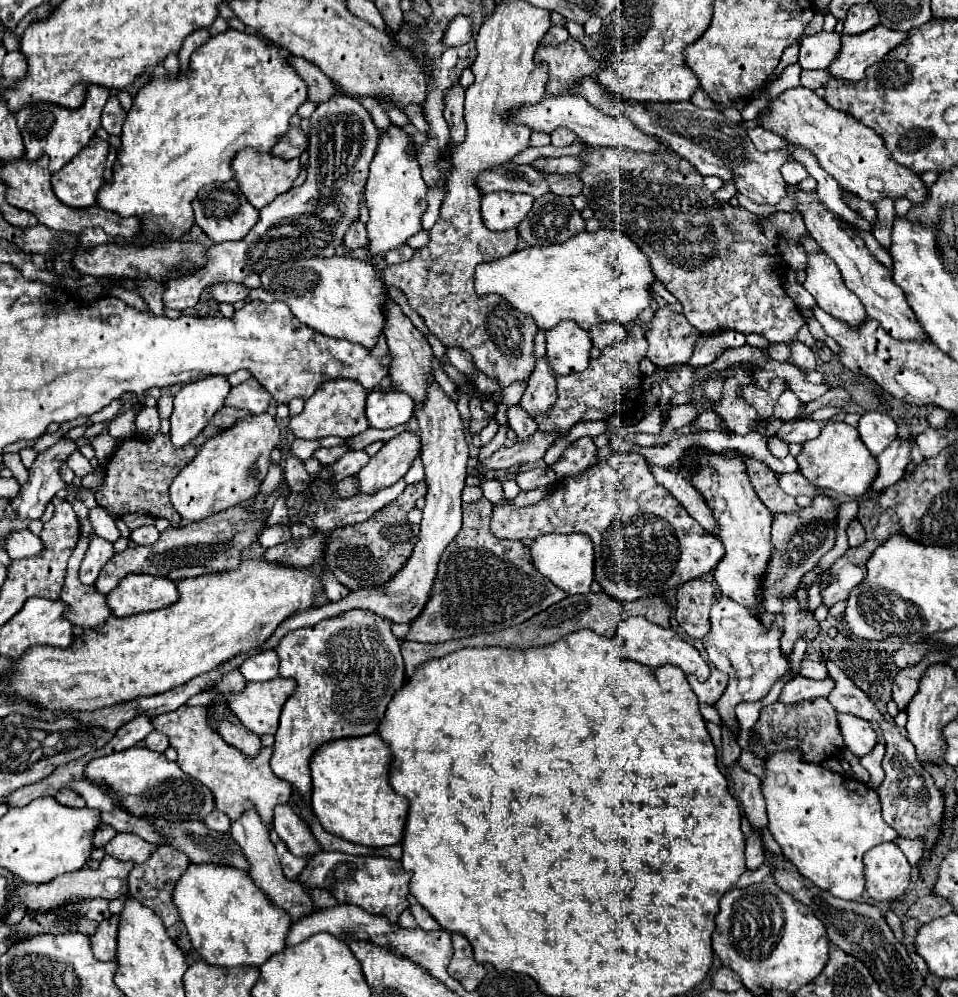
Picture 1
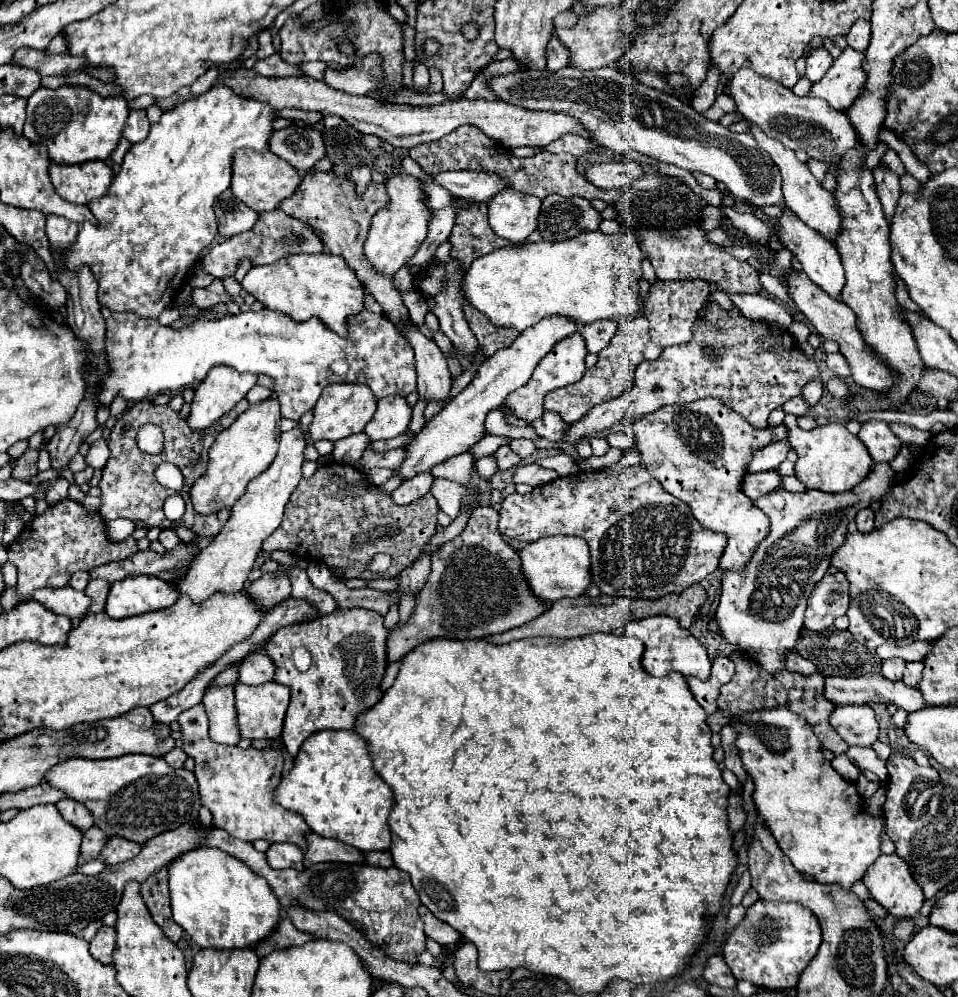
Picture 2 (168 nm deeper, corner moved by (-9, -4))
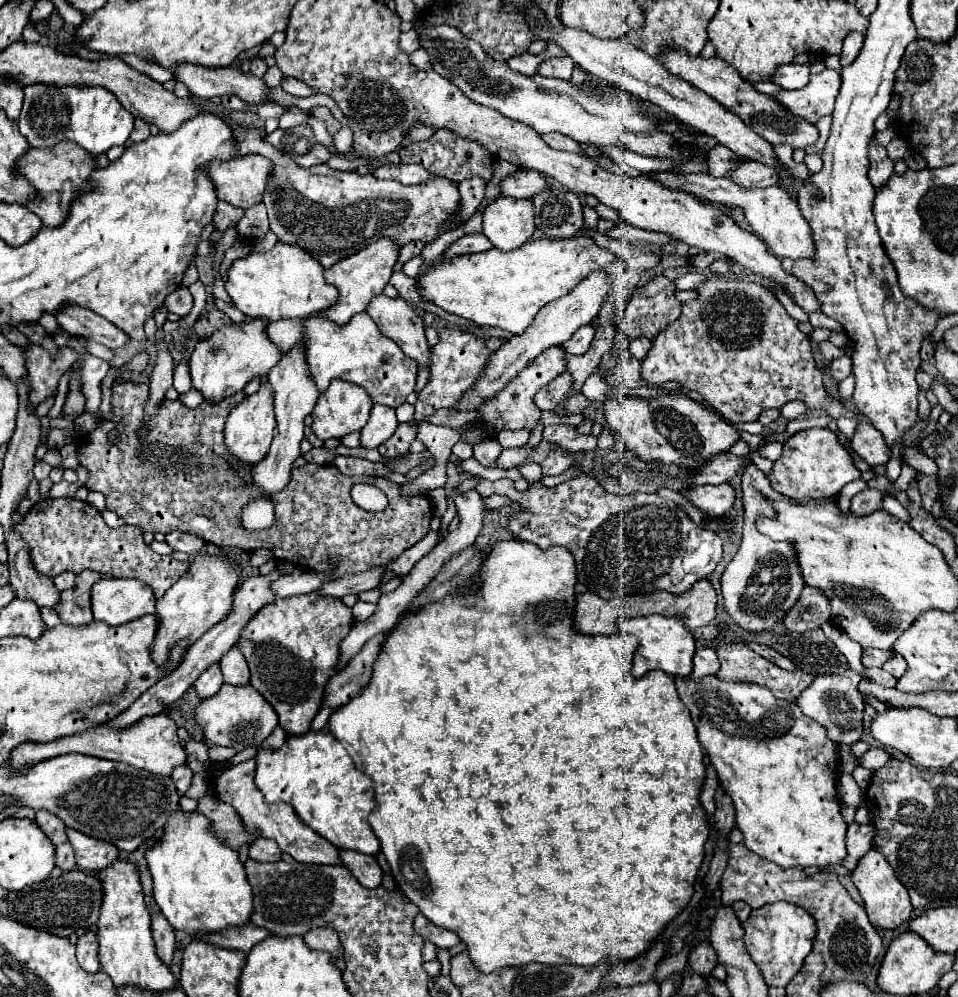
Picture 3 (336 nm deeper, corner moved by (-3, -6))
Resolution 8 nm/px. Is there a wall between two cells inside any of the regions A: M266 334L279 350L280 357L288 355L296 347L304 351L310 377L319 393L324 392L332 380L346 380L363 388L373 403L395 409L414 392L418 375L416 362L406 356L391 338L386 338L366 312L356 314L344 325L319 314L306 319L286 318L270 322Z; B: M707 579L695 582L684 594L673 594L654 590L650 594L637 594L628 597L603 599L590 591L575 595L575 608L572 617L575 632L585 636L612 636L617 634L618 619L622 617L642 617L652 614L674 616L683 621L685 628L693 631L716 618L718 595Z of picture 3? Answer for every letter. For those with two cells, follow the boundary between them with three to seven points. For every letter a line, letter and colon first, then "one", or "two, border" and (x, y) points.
A: one
B: one

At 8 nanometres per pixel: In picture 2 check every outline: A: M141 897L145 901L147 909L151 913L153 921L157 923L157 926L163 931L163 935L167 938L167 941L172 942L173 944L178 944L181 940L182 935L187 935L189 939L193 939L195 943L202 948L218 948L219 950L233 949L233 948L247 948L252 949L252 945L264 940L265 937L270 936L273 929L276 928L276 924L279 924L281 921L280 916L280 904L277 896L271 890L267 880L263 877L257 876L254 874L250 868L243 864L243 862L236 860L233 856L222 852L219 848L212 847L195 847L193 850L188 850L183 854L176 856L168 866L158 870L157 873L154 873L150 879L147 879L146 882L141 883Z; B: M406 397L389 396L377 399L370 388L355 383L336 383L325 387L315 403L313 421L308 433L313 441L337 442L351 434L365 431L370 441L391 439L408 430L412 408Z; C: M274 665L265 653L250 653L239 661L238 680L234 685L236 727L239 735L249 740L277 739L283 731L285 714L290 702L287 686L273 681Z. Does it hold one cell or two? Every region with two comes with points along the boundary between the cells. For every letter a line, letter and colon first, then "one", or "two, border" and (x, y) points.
A: two, border (167, 866), (167, 890), (172, 919), (185, 933)
B: two, border (378, 399), (374, 413), (364, 426), (364, 430)
C: two, border (272, 681), (256, 685), (237, 683)

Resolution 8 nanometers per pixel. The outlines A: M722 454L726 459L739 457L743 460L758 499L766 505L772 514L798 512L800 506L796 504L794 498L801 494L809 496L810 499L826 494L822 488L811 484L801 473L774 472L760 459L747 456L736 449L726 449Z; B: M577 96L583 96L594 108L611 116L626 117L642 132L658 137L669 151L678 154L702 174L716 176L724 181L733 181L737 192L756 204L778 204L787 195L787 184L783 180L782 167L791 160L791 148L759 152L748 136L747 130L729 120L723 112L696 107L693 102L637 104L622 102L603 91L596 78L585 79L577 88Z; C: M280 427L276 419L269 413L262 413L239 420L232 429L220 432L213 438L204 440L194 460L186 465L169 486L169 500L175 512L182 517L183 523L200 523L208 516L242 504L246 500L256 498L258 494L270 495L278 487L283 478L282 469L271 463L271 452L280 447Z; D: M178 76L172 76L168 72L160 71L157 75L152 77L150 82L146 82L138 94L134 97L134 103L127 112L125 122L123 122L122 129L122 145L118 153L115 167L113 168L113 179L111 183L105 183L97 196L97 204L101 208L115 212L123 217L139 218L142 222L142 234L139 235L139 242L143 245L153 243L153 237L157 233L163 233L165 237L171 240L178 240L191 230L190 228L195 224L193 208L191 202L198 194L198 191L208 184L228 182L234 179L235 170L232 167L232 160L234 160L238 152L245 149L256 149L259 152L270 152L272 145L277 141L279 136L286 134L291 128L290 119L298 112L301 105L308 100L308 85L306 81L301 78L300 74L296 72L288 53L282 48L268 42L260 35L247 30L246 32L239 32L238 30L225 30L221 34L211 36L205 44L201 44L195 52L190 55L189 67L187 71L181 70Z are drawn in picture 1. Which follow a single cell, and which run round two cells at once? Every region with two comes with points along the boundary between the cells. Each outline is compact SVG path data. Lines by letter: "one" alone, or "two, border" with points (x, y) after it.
A: two, border (781, 473), (778, 479), (779, 487), (785, 493), (794, 497)
B: one
C: two, border (271, 463), (261, 482), (259, 493)
D: one

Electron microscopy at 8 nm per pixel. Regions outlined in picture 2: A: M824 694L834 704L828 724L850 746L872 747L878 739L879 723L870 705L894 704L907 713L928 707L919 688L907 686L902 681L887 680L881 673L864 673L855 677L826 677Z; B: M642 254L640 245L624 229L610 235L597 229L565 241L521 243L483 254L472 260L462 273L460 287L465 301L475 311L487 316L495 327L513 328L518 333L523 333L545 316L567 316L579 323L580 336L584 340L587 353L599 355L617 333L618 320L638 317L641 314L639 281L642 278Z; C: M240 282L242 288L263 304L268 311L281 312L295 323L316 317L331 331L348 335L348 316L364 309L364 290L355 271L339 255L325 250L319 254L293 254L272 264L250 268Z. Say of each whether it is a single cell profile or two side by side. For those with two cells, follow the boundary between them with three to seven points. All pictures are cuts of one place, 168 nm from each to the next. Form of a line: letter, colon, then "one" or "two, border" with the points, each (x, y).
A: two, border (834, 705), (839, 703), (865, 703), (869, 705)
B: two, border (617, 320), (615, 318), (597, 319), (585, 323), (579, 328)
C: one

